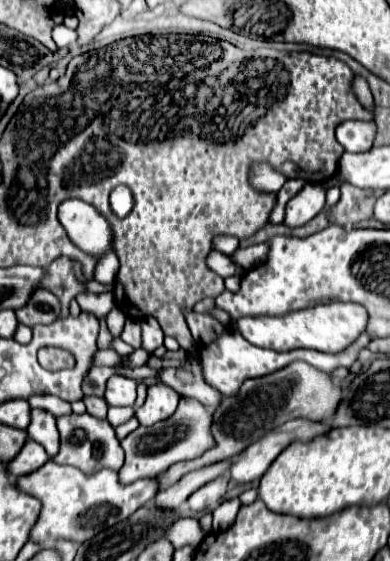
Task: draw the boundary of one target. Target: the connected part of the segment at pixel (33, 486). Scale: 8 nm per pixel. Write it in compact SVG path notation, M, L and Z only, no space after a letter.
M46 461L34 473L16 479L16 487L22 493L36 497L42 503L38 521L30 529L30 541L38 545L54 545L60 539L84 543L100 531L102 523L116 523L130 517L138 507L150 501L158 489L158 479L142 479L130 485L122 485L118 481L118 473L110 469L102 469L92 477L86 477L82 471L58 465L54 461Z

